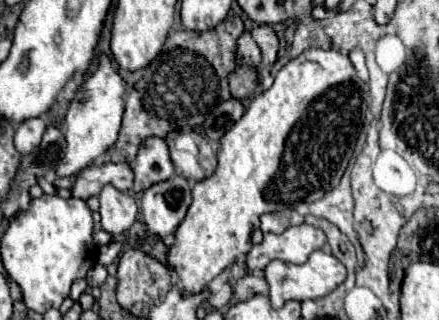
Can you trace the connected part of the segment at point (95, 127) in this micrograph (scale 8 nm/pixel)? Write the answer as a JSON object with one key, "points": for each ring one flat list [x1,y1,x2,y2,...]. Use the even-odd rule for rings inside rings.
{"points":[[100,54,98,68,86,76,82,86,76,90,74,100,66,110,64,120,64,138,68,142,66,156,56,168,58,176,78,174,86,166,98,162,98,158,118,140,122,114,124,114,124,94,126,94,126,80,116,72,112,60,106,54]]}

